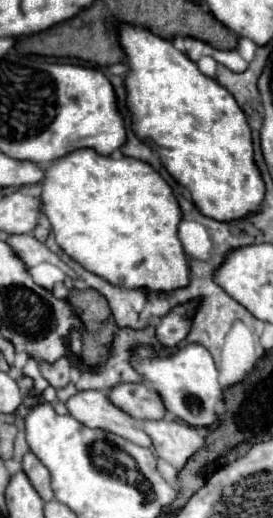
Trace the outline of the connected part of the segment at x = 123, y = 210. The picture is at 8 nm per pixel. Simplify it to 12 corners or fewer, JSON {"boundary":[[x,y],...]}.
{"boundary":[[151,164],[47,168],[57,244],[129,290],[189,286],[183,212]]}

